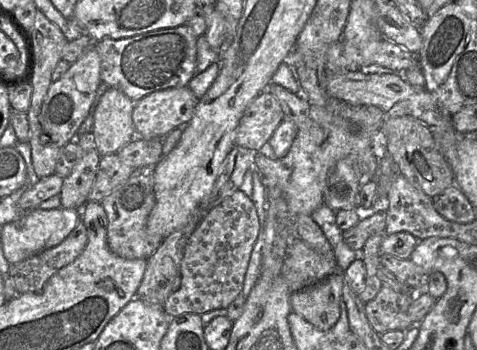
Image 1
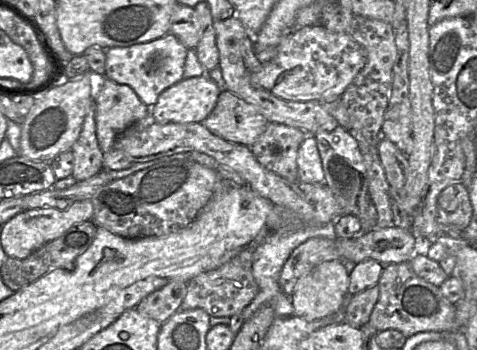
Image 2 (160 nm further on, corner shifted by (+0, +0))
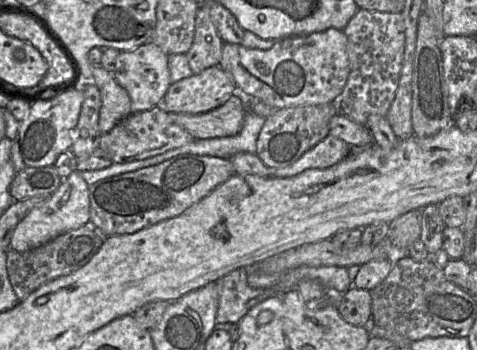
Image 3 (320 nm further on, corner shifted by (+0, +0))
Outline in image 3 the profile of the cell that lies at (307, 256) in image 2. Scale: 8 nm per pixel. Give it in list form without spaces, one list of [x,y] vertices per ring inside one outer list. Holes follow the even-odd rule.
[[[240,268],[232,271],[215,282],[219,295],[218,309],[216,314],[217,323],[239,323],[241,319],[249,312],[249,310],[260,302],[272,296],[282,296],[276,294],[272,288],[252,288],[248,285],[247,279],[248,269]]]

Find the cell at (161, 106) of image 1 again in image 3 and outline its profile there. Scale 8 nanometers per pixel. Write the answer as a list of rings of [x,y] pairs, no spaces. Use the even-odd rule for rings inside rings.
[[[220,65],[172,83],[161,105],[169,113],[200,114],[223,104],[237,85]]]

